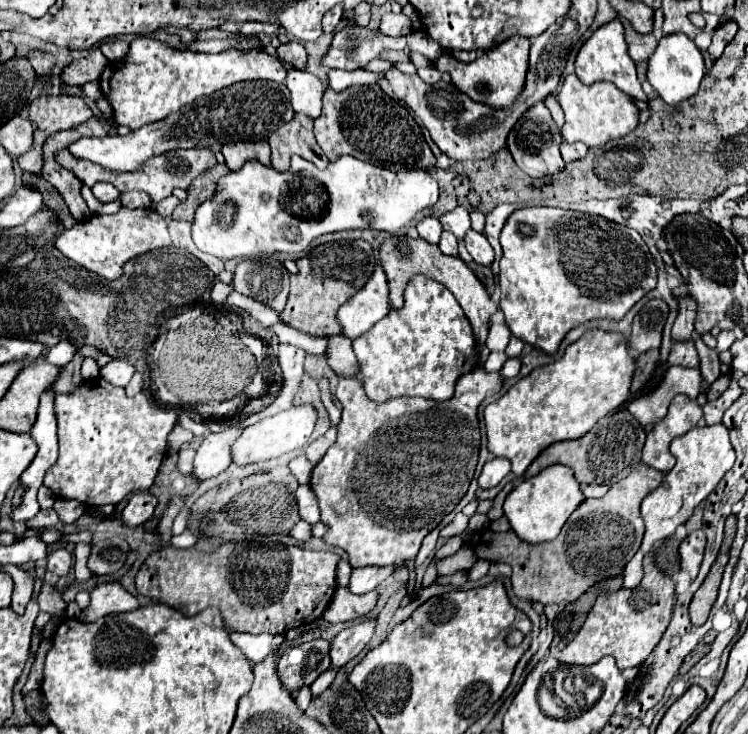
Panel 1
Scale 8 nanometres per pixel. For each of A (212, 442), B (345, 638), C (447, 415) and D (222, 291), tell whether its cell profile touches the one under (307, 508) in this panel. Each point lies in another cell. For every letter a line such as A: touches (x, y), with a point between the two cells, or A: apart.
A: apart
B: apart
C: touches (317, 501)
D: apart

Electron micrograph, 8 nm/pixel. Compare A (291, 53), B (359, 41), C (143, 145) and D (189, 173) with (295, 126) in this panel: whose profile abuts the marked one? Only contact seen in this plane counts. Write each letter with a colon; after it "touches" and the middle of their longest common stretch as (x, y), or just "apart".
A: apart
B: apart
C: touches (280, 126)
D: apart

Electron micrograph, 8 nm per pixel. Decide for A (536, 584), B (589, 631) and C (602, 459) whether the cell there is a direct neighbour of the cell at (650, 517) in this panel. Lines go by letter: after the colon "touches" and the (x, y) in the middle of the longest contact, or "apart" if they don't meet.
A: touches (643, 522)
B: touches (631, 588)
C: apart

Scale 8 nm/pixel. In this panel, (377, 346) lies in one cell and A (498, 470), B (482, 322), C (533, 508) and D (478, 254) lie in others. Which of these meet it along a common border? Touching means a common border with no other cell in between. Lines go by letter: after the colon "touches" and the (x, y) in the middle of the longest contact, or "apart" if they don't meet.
A: apart
B: touches (451, 294)
C: apart
D: apart

